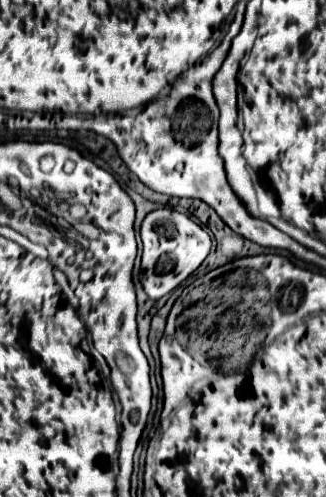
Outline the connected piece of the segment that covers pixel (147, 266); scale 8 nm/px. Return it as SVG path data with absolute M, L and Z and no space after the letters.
M175 209L151 211L141 223L143 259L141 259L141 285L149 299L161 299L171 293L181 281L185 281L207 257L211 249L211 237L207 231L191 221L185 213Z

